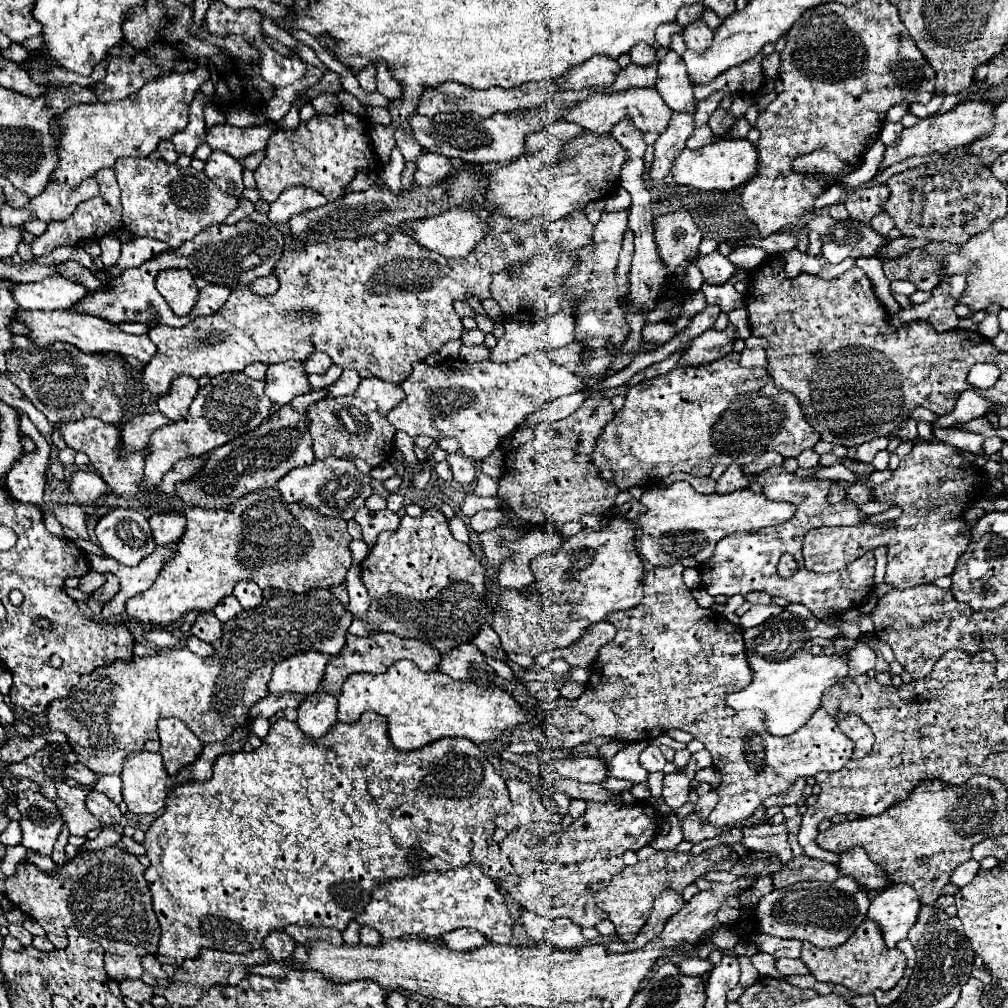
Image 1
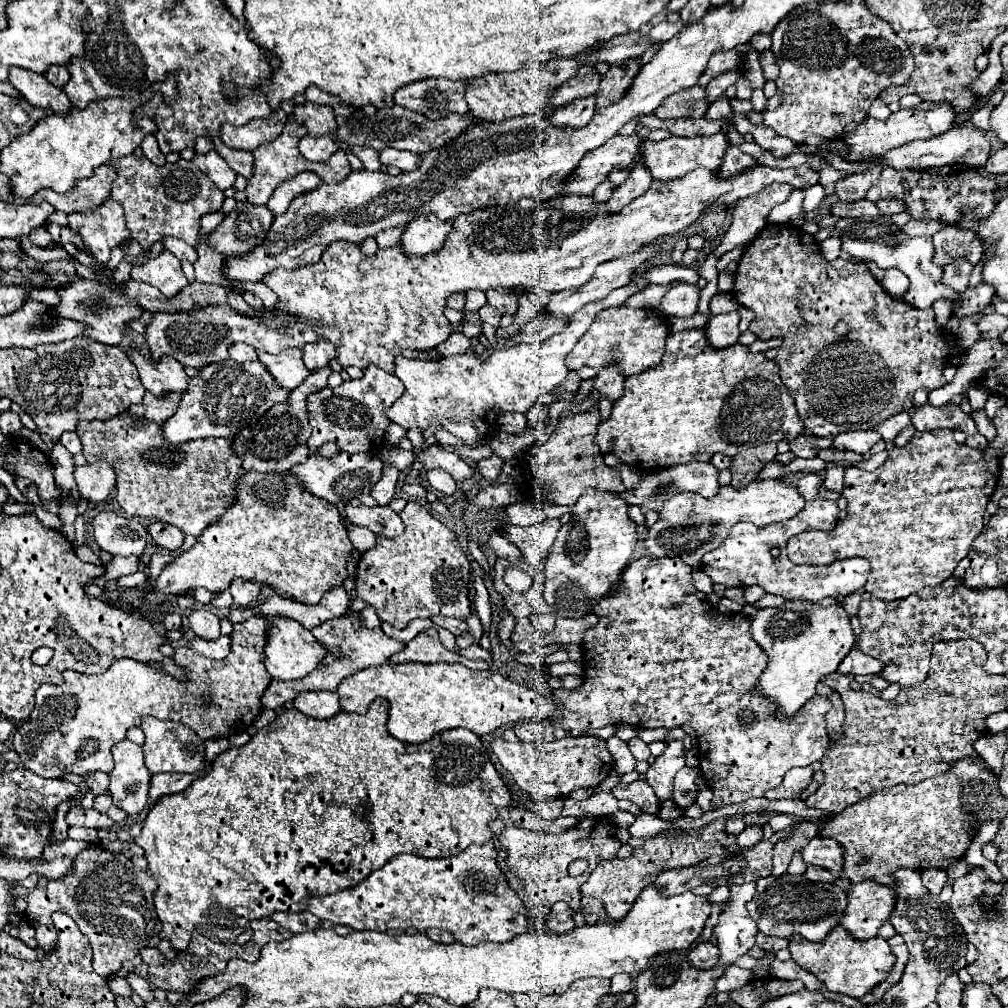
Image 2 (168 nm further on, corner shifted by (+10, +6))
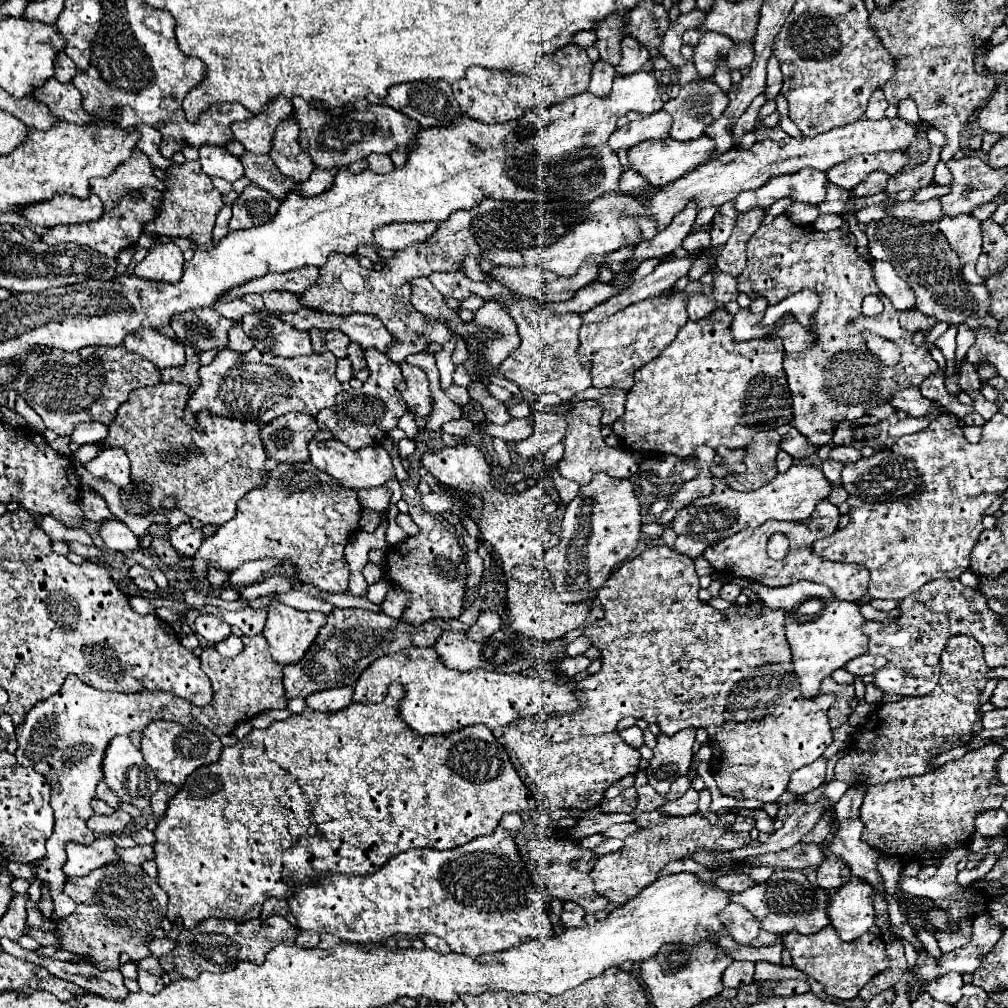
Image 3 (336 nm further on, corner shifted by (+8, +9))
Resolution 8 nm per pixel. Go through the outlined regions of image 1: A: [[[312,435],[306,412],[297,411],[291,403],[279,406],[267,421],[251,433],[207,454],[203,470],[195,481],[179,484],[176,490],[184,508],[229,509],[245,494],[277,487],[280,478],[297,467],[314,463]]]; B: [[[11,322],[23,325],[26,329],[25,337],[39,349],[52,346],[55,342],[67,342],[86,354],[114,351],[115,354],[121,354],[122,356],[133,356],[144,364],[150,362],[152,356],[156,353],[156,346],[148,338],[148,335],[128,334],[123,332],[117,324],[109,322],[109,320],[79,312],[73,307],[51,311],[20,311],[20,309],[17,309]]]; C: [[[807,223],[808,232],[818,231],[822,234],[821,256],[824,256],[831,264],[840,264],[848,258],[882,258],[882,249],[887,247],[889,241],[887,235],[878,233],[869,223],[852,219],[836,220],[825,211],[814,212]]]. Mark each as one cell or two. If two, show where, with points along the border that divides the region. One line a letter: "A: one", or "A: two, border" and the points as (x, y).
A: one
B: one
C: one

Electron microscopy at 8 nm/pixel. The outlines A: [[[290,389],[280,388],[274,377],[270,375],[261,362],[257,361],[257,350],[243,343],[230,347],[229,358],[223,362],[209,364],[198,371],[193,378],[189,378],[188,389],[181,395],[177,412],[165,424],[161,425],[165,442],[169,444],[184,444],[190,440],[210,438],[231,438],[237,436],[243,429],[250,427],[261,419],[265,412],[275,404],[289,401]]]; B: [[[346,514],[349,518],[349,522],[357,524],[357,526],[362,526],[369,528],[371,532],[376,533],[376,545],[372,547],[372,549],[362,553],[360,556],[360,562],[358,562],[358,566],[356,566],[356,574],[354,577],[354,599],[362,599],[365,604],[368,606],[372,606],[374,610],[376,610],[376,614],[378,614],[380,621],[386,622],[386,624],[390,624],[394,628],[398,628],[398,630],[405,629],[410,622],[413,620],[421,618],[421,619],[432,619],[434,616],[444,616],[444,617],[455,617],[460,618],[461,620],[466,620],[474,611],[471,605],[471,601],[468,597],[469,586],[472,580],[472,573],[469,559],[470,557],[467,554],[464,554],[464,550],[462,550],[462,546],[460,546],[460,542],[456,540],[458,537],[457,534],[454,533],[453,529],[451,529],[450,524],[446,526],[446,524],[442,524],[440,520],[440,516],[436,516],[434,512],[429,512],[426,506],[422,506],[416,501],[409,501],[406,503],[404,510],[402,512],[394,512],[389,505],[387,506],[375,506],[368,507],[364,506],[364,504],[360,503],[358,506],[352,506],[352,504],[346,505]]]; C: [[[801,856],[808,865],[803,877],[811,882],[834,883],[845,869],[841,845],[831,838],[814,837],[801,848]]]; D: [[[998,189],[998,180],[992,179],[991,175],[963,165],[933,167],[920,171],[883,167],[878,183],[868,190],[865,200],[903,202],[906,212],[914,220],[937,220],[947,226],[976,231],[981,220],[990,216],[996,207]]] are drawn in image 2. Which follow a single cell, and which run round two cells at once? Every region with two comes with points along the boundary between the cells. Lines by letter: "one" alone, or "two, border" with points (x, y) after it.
A: two, border (229, 358), (238, 363), (251, 360), (256, 361)
B: two, border (399, 513), (404, 527), (400, 534), (392, 536), (376, 534)
C: two, border (808, 865), (817, 865), (836, 874)
D: one

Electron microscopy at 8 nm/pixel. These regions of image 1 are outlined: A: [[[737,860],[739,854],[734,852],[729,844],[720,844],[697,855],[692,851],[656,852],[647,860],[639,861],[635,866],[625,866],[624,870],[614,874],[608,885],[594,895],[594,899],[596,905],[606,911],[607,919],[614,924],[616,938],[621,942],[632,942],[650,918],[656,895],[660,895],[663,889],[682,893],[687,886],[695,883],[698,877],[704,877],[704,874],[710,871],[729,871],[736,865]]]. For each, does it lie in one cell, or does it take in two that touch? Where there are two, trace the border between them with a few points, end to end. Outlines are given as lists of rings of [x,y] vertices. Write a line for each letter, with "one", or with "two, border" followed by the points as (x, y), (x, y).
A: one

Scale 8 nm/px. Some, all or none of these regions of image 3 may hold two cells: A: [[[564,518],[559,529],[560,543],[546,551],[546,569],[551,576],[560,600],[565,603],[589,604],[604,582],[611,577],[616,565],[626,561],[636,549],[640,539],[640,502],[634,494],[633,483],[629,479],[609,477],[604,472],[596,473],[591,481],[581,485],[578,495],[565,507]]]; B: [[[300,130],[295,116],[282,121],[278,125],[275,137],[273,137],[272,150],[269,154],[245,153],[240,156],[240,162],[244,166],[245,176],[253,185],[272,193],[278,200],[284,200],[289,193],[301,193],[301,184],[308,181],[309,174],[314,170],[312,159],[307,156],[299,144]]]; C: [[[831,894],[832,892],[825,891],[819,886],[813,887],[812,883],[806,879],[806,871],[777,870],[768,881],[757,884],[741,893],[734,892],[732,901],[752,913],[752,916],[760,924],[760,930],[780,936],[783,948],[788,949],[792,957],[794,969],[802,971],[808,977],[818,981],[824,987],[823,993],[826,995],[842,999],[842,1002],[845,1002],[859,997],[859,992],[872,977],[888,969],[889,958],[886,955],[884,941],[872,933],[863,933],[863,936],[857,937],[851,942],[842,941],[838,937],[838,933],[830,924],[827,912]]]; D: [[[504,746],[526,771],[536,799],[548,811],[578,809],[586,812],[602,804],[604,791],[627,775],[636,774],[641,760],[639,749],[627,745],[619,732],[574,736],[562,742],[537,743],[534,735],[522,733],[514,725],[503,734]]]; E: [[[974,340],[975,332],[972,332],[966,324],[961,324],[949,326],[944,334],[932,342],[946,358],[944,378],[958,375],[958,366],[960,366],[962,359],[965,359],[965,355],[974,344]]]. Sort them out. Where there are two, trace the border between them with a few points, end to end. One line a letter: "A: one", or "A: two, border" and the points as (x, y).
A: one
B: two, border (269, 153), (275, 166), (285, 176), (300, 184)
C: two, border (829, 924), (811, 934), (802, 934), (792, 930), (781, 938)
D: one
E: two, border (957, 326), (956, 348), (954, 350), (957, 366)

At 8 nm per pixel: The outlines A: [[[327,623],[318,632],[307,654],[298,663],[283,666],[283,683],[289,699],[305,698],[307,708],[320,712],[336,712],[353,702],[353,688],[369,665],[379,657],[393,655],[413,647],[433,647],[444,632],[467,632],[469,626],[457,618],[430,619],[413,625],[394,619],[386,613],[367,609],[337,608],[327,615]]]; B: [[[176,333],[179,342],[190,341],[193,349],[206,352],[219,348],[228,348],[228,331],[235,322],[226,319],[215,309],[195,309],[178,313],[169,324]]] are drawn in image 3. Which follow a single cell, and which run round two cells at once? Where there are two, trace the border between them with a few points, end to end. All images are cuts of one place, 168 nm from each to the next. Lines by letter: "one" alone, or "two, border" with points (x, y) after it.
A: two, border (353, 687), (351, 685), (342, 685), (325, 688), (304, 697)
B: one

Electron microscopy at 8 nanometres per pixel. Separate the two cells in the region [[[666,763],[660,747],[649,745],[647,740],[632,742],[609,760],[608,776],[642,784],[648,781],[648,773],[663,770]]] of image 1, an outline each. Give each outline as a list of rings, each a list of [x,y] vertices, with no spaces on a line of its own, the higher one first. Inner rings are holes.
[[[647,740],[632,742],[617,752],[607,763],[608,776],[630,780],[634,785],[647,782],[649,772],[640,765],[639,757],[648,745]]]
[[[648,745],[648,747],[641,752],[639,761],[640,765],[642,765],[642,767],[649,773],[656,772],[657,770],[663,770],[662,768],[664,768],[667,763],[660,747],[651,745]]]

